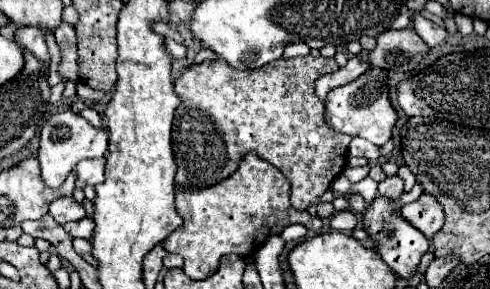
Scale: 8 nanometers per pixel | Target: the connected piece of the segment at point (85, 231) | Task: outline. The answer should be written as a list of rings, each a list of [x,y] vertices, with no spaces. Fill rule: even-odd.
[[[84,217],[80,221],[74,221],[74,223],[66,223],[64,229],[70,233],[70,237],[82,237],[82,239],[90,239],[92,237],[92,219]]]

